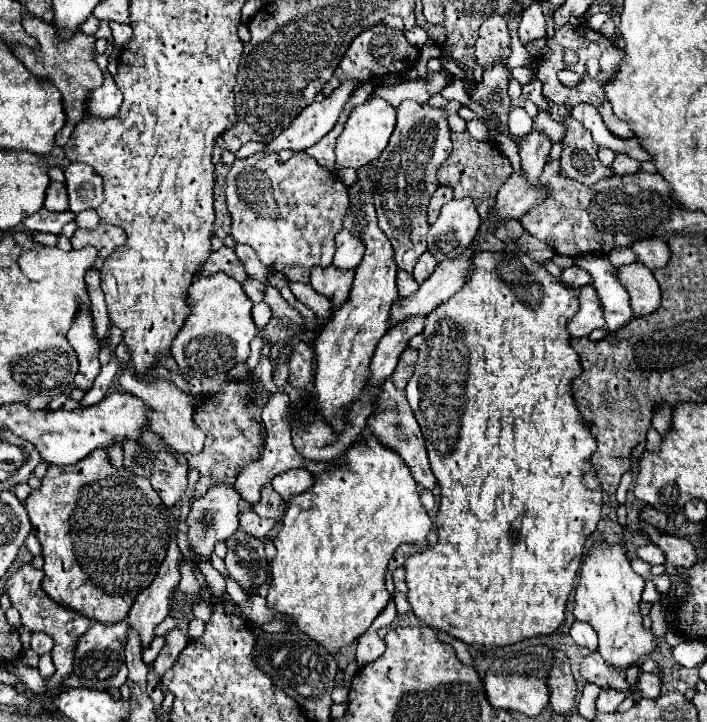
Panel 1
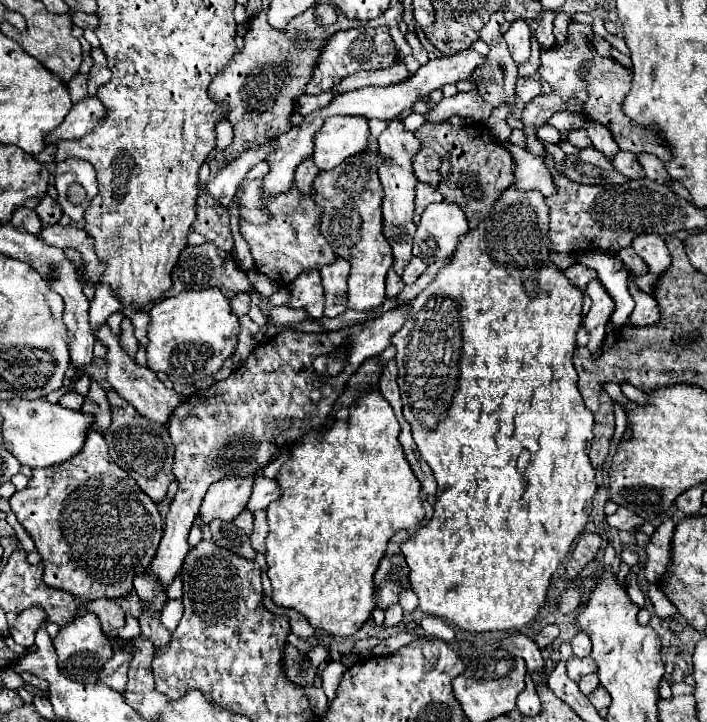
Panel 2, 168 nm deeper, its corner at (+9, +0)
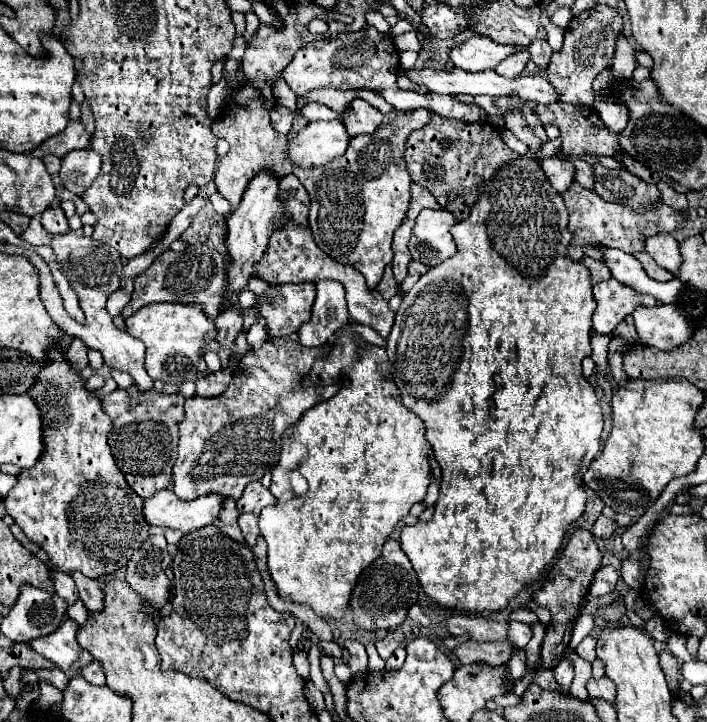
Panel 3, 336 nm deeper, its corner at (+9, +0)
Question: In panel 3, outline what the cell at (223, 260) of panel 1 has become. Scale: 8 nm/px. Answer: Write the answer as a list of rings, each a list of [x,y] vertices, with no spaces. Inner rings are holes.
[[[204,244],[186,246],[182,252],[166,250],[134,282],[132,300],[124,306],[122,316],[128,318],[136,310],[152,302],[180,302],[180,304],[198,304],[208,318],[216,318],[222,308],[222,296],[226,294],[226,262],[228,262],[228,256]]]

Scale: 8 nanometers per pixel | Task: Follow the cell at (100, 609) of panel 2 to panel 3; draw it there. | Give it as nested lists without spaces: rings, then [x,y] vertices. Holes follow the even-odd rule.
[[[74,572],[72,580],[76,582],[76,588],[78,588],[78,594],[80,594],[80,600],[84,602],[84,606],[90,612],[102,610],[102,588],[100,588],[100,582],[98,580],[90,580],[90,578],[82,576],[80,572]]]

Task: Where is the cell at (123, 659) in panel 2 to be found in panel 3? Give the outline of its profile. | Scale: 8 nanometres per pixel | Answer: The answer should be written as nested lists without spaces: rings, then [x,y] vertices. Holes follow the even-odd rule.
[[[92,660],[86,668],[82,668],[82,676],[90,684],[96,684],[96,686],[104,686],[106,684],[106,678],[104,678],[104,672],[102,672],[102,666],[98,664],[98,660]]]

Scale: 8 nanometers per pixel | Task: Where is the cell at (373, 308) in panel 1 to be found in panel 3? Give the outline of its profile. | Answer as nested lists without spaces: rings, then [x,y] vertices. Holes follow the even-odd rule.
[[[418,108],[412,112],[400,112],[396,120],[390,120],[388,124],[380,126],[372,134],[360,134],[350,140],[350,148],[334,160],[332,164],[326,164],[326,168],[310,168],[302,170],[294,166],[294,174],[304,184],[304,188],[310,194],[310,230],[314,234],[314,240],[318,248],[322,248],[328,256],[338,260],[340,264],[354,266],[362,276],[366,278],[366,284],[370,290],[376,288],[376,284],[382,280],[384,268],[392,262],[392,234],[406,218],[408,206],[410,206],[410,174],[404,166],[404,142],[412,130],[420,130],[430,122],[432,112],[426,108]]]

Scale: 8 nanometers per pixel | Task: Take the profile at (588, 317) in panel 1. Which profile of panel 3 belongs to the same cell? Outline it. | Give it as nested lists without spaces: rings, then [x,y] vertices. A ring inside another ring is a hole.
[[[614,278],[594,286],[594,300],[598,306],[594,312],[592,328],[596,330],[596,334],[608,336],[626,316],[634,312],[636,306],[654,306],[652,296],[636,294],[634,288],[626,288],[626,284],[620,284]]]

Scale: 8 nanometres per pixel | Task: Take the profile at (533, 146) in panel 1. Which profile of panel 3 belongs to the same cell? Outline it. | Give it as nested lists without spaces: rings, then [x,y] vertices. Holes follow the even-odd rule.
[[[596,4],[594,8],[570,20],[566,36],[564,36],[564,48],[560,54],[554,54],[550,58],[550,64],[546,68],[548,80],[560,92],[560,102],[570,102],[570,104],[580,104],[580,106],[590,106],[594,102],[592,82],[604,68],[612,66],[616,38],[622,32],[624,32],[622,14],[608,4]]]

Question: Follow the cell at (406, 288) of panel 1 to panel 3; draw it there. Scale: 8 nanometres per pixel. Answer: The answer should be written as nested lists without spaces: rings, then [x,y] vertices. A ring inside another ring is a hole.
[[[390,266],[384,270],[384,276],[382,276],[382,280],[378,282],[376,290],[378,290],[386,300],[390,300],[392,296],[396,296],[396,294],[398,294],[398,290],[400,290],[400,288],[398,288],[398,284],[396,284],[394,276],[392,276],[392,268],[390,268]]]

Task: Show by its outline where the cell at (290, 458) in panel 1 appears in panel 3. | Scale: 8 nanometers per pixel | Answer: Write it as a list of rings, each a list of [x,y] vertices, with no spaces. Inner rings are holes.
[[[160,490],[144,500],[142,512],[150,526],[192,532],[214,522],[222,508],[222,500],[224,498],[218,494],[208,494],[182,502],[172,490]]]

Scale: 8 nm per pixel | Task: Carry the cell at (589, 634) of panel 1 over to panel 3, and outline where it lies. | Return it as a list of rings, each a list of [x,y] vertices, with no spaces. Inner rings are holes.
[[[586,636],[586,638],[576,646],[576,652],[578,652],[578,656],[584,658],[586,662],[594,662],[594,658],[596,658],[594,646],[596,646],[596,638],[594,638],[594,636]]]

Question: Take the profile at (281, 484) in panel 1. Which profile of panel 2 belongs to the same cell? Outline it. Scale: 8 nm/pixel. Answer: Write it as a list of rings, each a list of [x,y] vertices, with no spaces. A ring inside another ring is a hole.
[[[256,476],[254,480],[254,492],[248,500],[248,510],[266,510],[270,502],[278,500],[282,496],[282,488],[276,480],[266,476]]]

